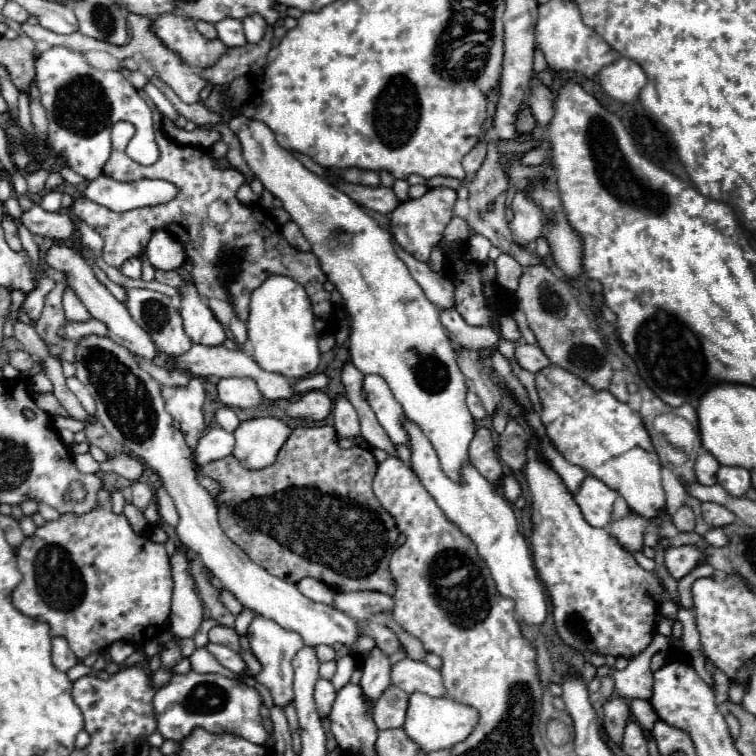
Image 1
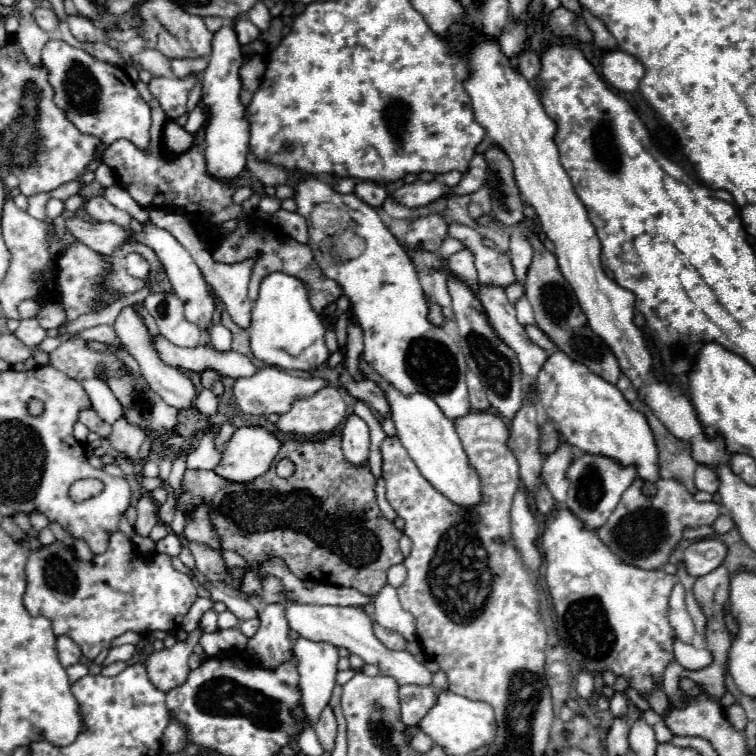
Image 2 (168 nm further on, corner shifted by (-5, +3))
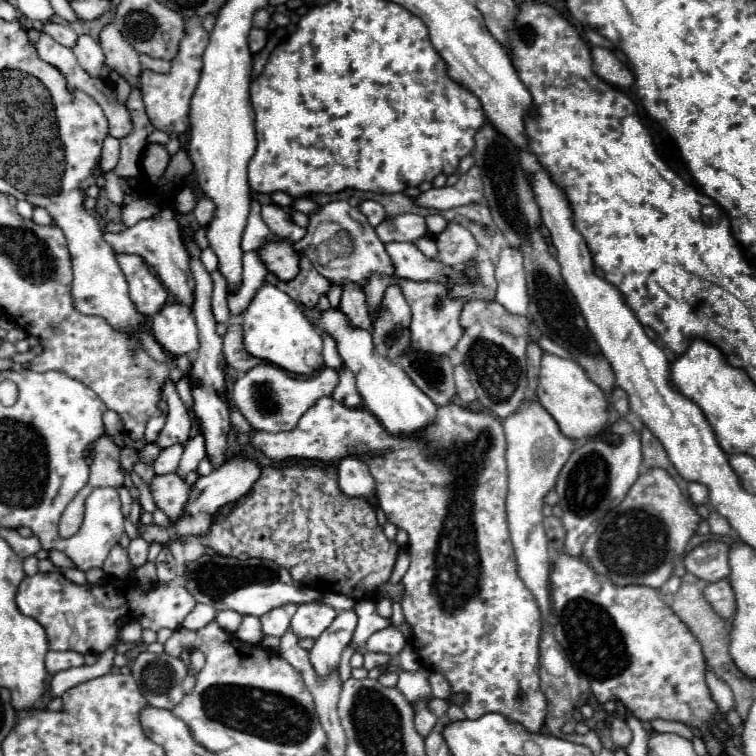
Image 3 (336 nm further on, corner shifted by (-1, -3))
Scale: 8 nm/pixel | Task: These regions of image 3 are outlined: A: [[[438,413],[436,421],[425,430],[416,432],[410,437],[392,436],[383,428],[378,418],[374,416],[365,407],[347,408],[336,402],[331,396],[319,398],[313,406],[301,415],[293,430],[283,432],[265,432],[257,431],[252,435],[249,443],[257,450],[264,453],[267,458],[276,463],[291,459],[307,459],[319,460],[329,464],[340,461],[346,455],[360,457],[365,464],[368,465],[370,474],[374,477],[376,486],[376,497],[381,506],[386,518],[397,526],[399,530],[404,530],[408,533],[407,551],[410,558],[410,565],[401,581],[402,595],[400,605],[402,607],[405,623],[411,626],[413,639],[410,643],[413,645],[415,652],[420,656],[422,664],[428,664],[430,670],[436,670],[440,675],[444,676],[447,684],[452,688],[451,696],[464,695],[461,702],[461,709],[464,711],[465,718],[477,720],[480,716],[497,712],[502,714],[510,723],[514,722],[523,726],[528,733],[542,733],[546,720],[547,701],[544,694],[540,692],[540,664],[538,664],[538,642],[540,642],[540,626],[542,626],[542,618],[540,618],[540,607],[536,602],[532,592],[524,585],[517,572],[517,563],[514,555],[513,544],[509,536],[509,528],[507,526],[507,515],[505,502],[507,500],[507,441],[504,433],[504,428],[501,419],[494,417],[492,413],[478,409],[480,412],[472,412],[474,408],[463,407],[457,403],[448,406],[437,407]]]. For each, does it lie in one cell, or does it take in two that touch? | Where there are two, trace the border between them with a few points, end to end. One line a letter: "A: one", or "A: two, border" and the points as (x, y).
A: one

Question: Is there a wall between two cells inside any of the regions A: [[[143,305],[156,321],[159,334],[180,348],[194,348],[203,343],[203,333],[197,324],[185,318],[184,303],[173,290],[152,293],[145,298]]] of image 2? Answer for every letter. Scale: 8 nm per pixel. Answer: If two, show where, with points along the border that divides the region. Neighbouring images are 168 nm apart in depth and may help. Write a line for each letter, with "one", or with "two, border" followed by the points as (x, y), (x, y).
A: one

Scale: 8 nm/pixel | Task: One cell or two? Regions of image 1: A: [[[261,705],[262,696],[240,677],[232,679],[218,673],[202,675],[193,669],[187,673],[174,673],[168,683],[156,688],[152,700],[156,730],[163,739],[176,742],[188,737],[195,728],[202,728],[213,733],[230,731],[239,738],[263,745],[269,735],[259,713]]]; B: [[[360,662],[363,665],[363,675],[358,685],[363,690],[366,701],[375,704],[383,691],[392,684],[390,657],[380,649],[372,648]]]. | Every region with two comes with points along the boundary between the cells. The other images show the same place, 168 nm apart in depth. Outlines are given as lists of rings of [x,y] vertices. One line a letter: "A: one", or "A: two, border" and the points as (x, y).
A: one
B: one

